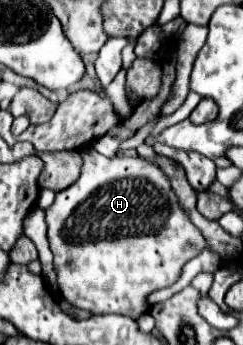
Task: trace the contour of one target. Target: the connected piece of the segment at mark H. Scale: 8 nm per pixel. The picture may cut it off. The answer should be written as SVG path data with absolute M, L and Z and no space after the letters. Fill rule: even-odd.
M83 148L81 156L83 166L77 182L57 192L53 206L45 210L45 220L49 226L47 238L53 252L53 268L57 272L57 288L75 308L93 314L121 314L135 320L147 312L145 298L153 290L177 282L181 268L203 250L205 240L179 208L167 176L155 164L125 156L105 158L93 148Z

